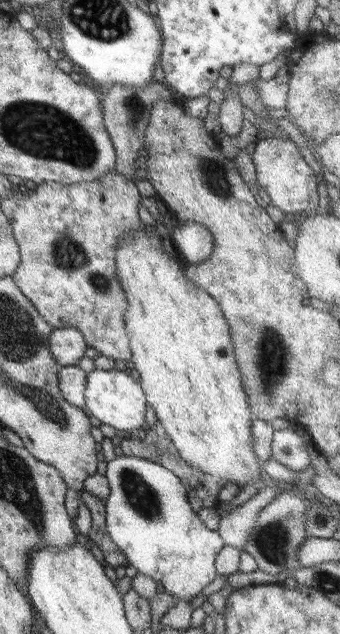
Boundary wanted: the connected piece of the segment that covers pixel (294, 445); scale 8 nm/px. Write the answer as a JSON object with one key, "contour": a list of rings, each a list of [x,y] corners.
{"contour":[[[273,430],[270,454],[271,459],[295,472],[309,467],[307,443],[301,440],[295,430]]]}

